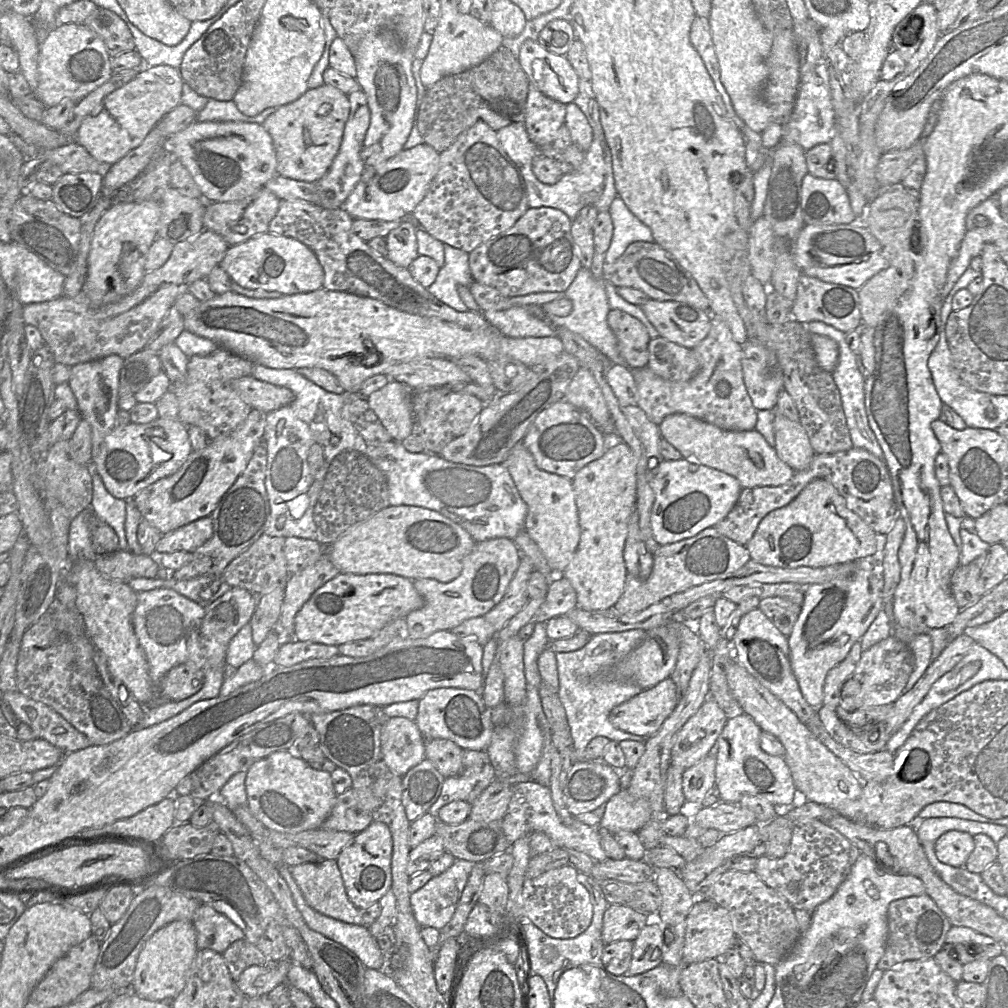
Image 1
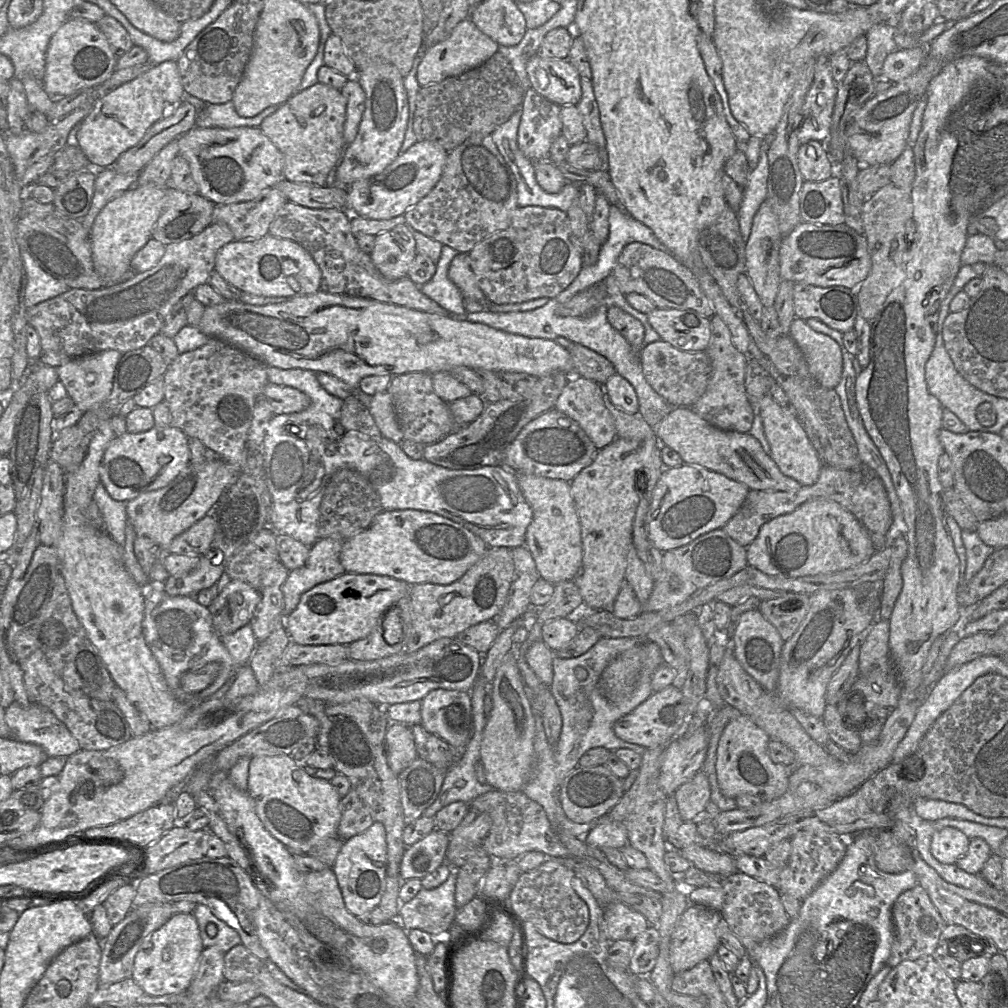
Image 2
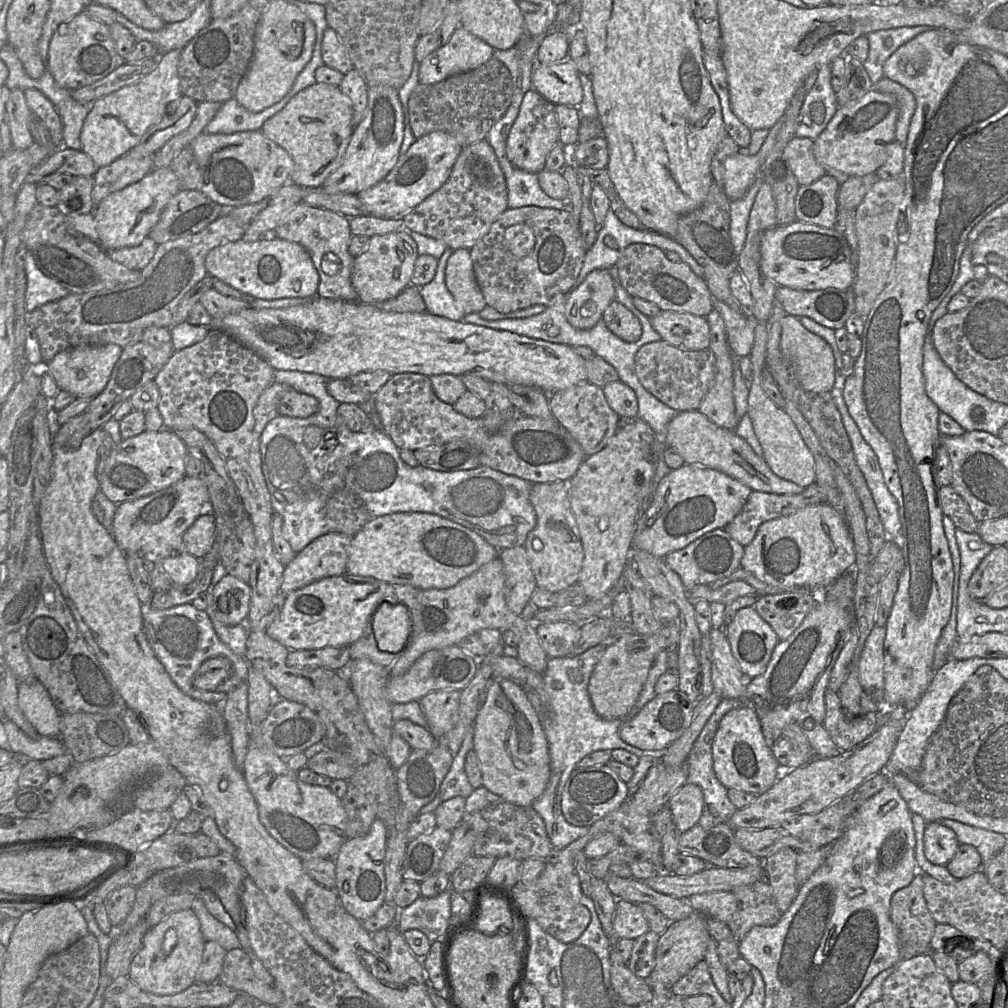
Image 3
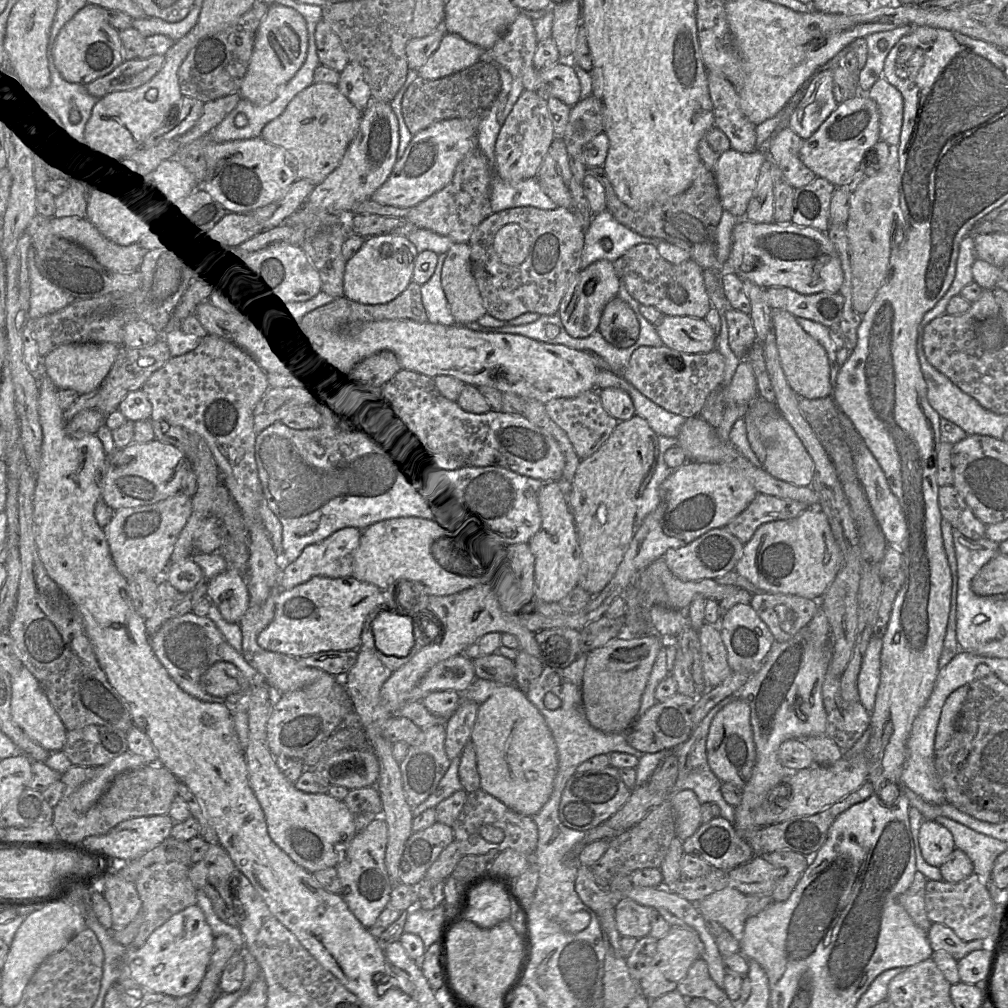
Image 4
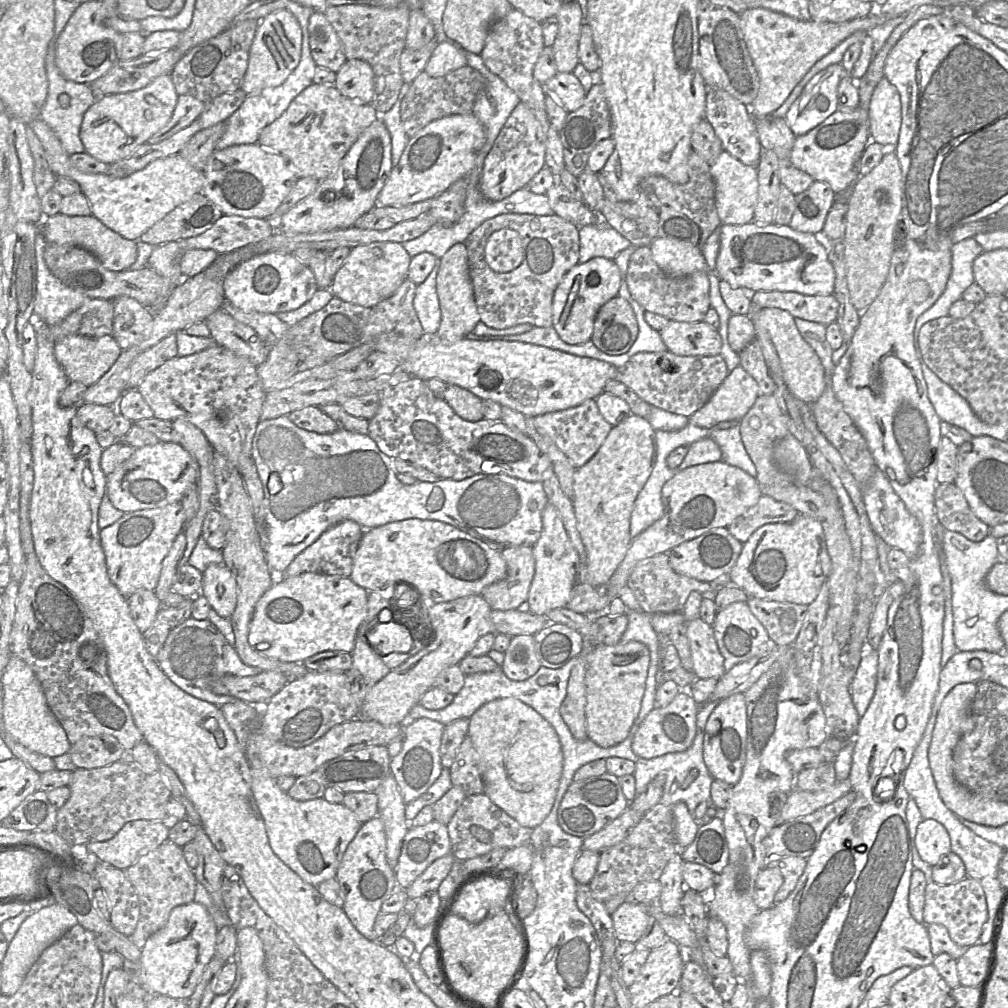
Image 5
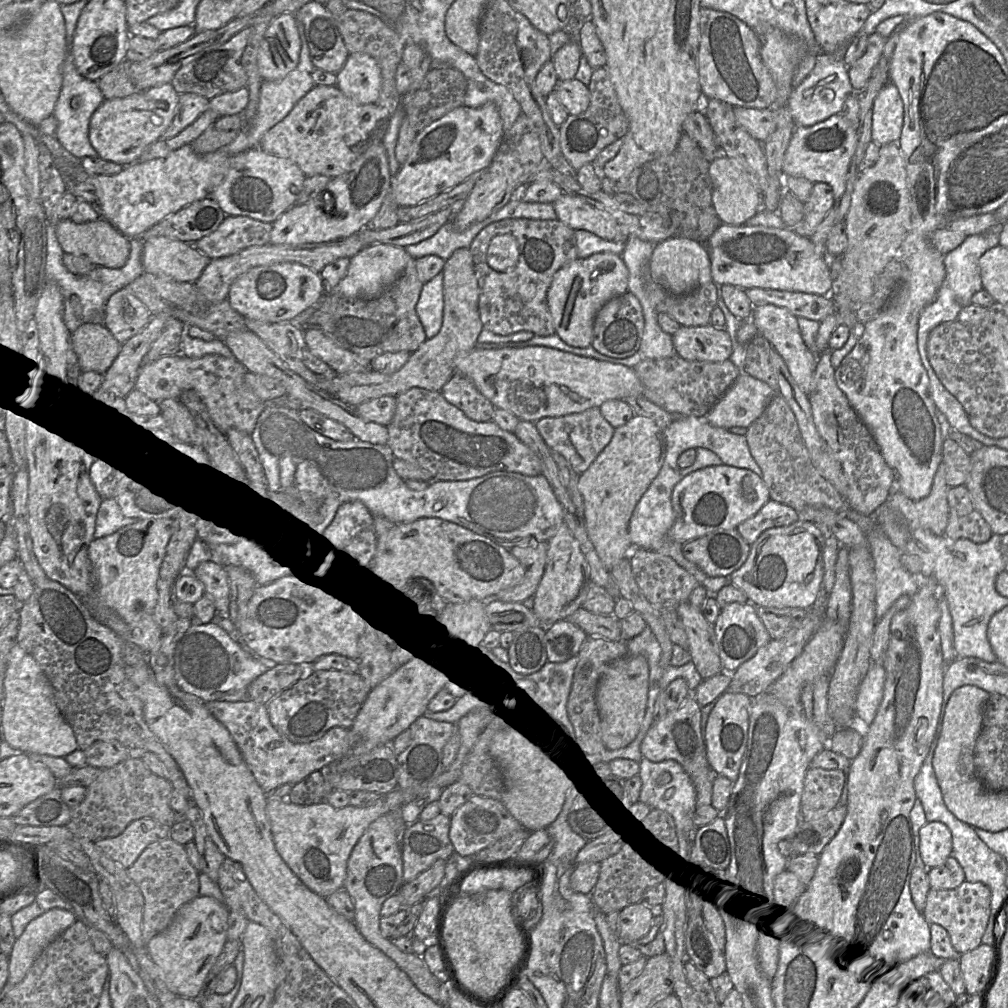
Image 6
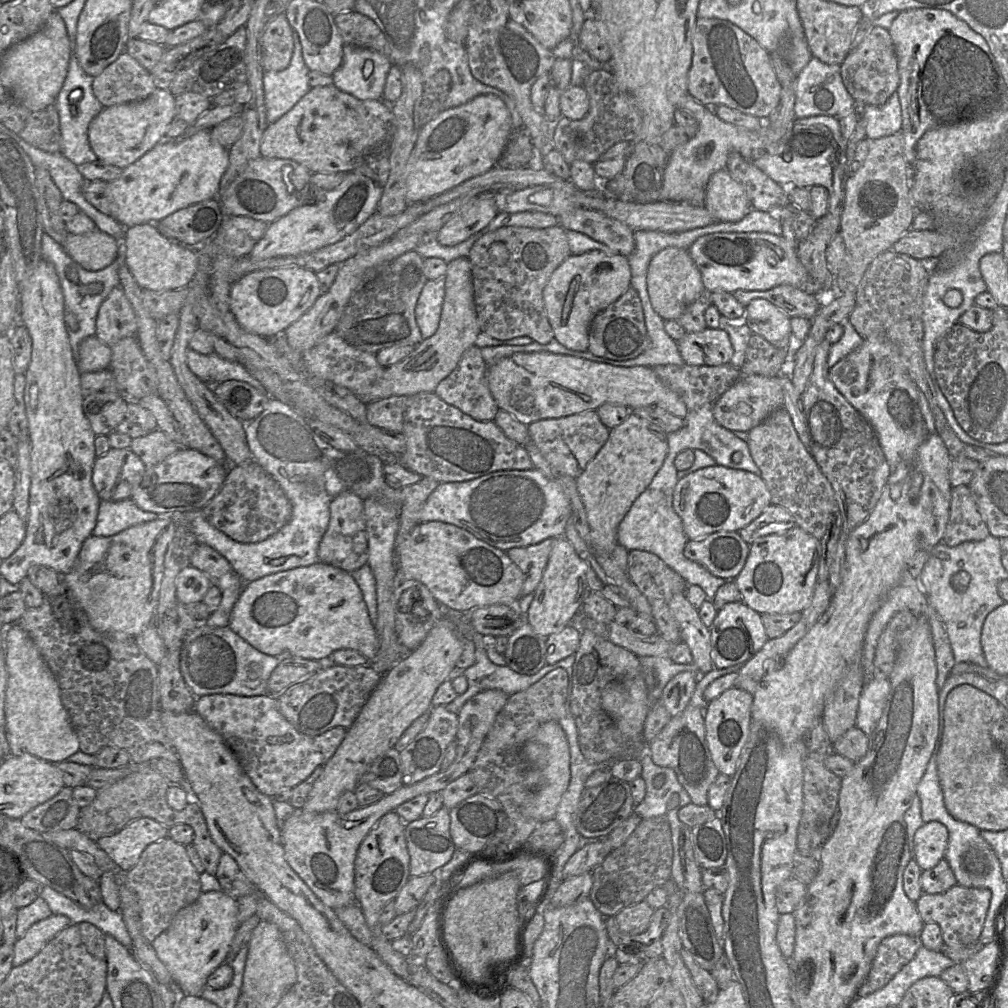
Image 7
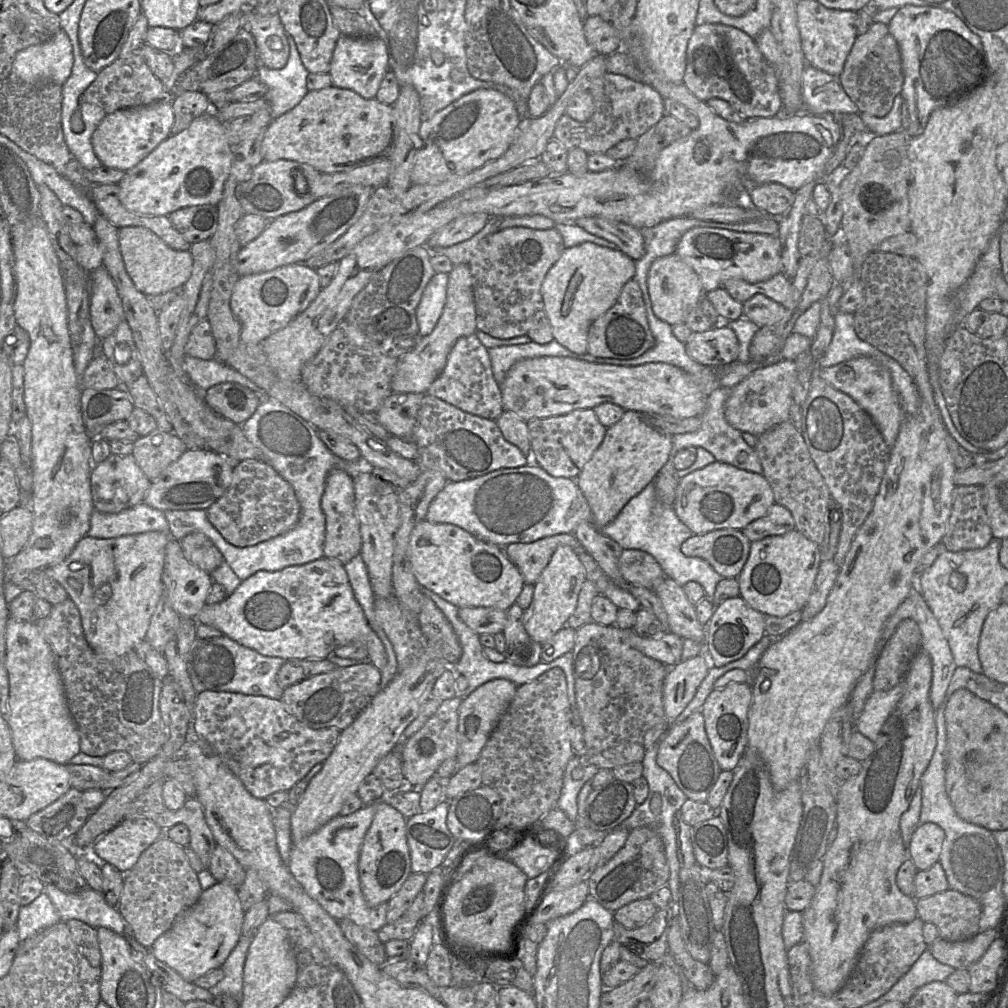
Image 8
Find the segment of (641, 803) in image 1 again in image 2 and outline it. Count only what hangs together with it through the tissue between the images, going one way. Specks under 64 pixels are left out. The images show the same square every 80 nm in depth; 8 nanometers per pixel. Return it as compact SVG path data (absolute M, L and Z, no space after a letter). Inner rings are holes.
M607 814L596 821L595 826L585 836L587 844L597 848L621 849L628 844L627 829L623 823L607 819Z

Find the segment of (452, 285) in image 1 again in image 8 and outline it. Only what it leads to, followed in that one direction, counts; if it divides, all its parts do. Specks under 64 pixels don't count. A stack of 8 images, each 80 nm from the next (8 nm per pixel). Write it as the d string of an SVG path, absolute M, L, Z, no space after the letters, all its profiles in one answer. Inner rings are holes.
M435 274L426 285L416 309L419 335L429 335L440 319L447 297L448 274Z

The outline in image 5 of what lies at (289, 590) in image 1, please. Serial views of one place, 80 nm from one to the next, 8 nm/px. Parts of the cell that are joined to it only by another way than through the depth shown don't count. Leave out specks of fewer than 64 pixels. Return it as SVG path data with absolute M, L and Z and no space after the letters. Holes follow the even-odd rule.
M345 520L330 527L314 544L307 547L293 560L286 569L285 576L292 577L312 572L350 577L355 556L361 545L365 530L366 529L352 520Z

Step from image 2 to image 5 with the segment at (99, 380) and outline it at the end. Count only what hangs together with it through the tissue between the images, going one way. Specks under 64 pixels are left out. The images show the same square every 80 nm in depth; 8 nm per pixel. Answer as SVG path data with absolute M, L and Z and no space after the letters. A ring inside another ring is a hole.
M72 335L55 342L54 355L70 382L80 382L88 388L97 383L118 360L122 349L111 335L91 338Z

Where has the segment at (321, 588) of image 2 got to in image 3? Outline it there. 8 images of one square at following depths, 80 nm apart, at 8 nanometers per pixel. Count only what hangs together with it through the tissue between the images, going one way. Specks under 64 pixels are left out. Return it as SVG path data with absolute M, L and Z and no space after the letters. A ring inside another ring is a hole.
M346 573L324 578L288 594L267 635L289 650L350 646L362 636L378 606L393 598L394 586L372 577Z

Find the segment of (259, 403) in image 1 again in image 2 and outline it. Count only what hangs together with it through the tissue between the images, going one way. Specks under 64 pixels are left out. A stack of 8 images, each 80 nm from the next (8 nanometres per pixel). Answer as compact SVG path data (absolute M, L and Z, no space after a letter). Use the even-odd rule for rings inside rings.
M268 383L261 395L271 406L274 414L292 414L306 410L310 404L310 398L301 391L288 387Z

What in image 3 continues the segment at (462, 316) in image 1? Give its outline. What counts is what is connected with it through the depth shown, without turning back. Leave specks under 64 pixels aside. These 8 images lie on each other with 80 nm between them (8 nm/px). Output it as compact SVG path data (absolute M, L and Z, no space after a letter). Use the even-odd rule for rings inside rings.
M300 203L284 217L273 232L272 237L297 243L307 250L320 277L316 296L360 302L351 284L354 257L349 253L352 237L349 221L350 218L338 213Z

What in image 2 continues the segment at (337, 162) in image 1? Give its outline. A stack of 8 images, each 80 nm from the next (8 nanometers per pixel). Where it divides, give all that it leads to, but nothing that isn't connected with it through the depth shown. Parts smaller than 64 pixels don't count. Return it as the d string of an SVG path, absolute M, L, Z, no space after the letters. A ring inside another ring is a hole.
M356 77L348 78L340 90L347 101L346 121L344 123L346 145L354 141L366 108L366 96L363 88Z

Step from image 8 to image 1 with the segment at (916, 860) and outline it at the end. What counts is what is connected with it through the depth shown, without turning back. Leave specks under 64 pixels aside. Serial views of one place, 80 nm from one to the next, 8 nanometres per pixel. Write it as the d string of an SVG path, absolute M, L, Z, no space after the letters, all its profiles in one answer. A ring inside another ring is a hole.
M950 830L935 841L934 851L940 862L953 867L964 867L974 847L971 834Z

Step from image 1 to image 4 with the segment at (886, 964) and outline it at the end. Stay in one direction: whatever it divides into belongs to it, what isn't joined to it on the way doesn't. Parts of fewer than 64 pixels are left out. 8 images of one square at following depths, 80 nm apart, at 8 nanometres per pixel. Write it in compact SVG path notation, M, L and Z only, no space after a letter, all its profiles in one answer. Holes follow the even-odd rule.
M916 871L910 887L898 897L901 906L906 910L914 923L928 933L932 922L928 919L925 906L925 890L927 878Z

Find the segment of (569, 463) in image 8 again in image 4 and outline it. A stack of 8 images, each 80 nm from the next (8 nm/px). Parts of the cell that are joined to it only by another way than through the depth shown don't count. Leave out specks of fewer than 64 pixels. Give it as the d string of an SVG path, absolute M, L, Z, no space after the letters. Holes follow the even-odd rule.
M595 388L572 398L552 399L545 404L545 408L550 419L564 431L580 460L593 455L608 439L619 422L603 408L599 392Z

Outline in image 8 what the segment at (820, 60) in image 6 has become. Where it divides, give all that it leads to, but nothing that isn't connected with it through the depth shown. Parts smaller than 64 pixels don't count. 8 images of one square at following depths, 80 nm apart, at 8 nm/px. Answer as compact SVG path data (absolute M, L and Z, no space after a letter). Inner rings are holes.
M806 65L801 76L801 96L807 113L854 114L858 107L843 90L839 77Z

